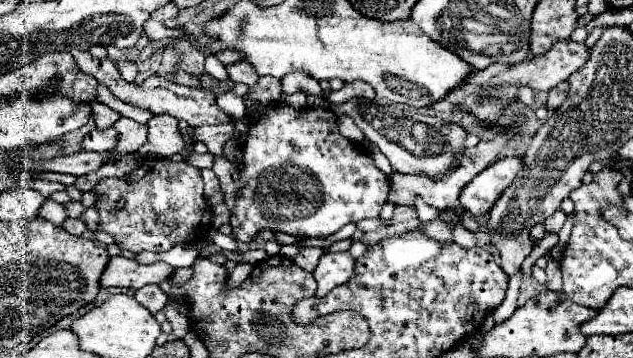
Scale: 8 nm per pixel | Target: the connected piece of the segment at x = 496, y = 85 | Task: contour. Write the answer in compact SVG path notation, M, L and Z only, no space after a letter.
M558 40L552 44L552 48L544 56L532 56L522 60L520 64L490 64L484 70L474 70L460 88L454 88L452 94L446 96L450 104L456 104L462 112L472 112L480 122L496 122L504 110L516 100L518 88L528 86L536 94L550 92L554 86L564 82L572 72L576 72L580 66L584 66L588 58L588 48L580 42L572 40Z

